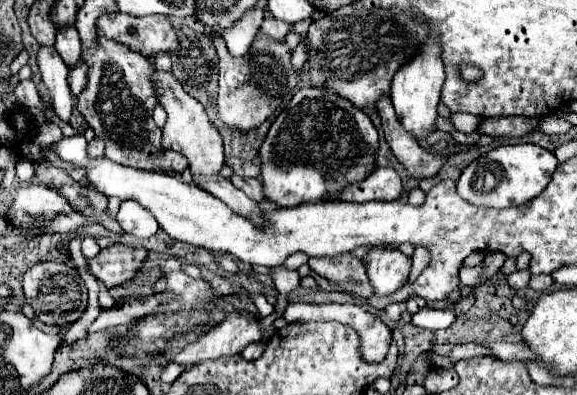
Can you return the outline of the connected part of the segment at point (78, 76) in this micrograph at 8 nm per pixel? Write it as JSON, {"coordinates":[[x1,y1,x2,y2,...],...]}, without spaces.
{"coordinates":[[80,63,76,69,70,71,70,89,72,95,80,95,86,87,86,73,88,73,88,63]]}

